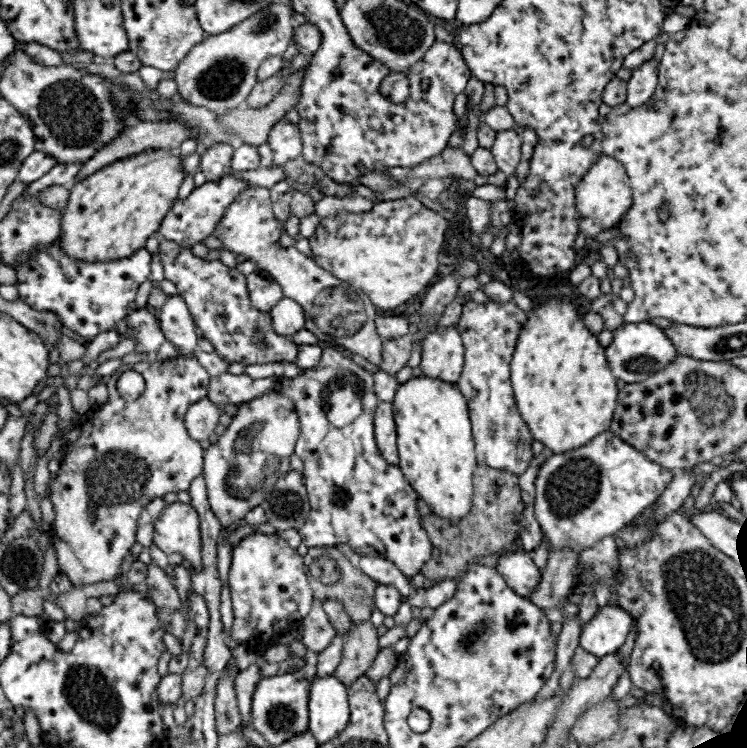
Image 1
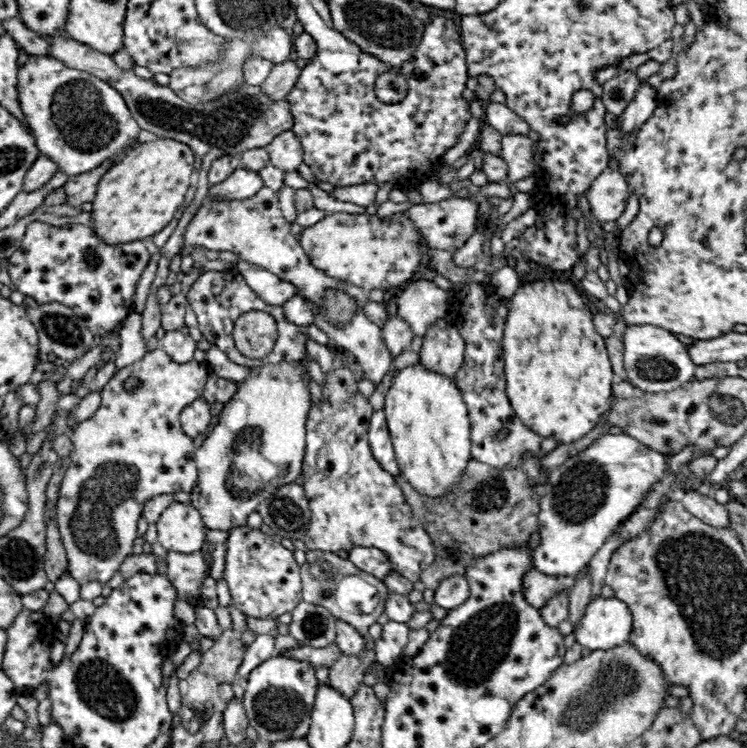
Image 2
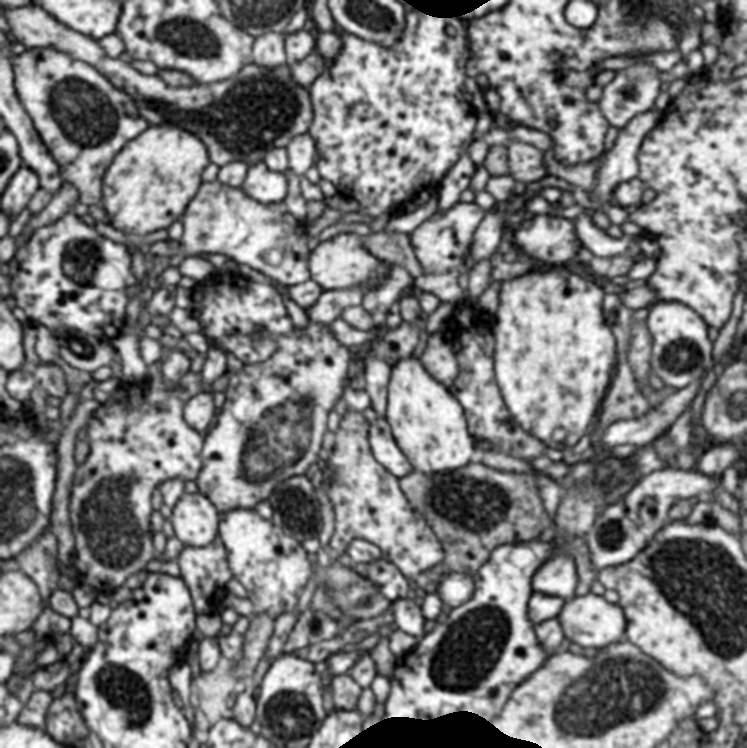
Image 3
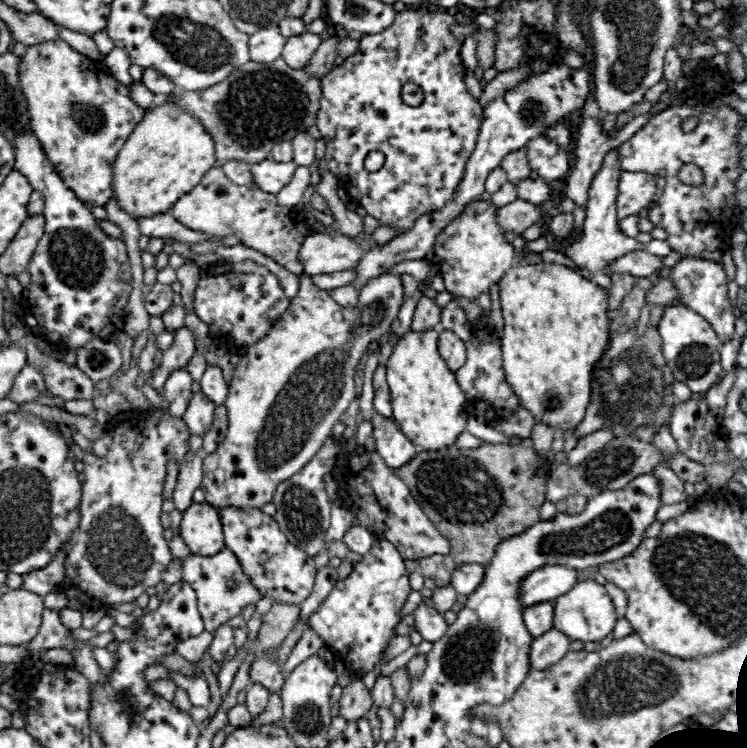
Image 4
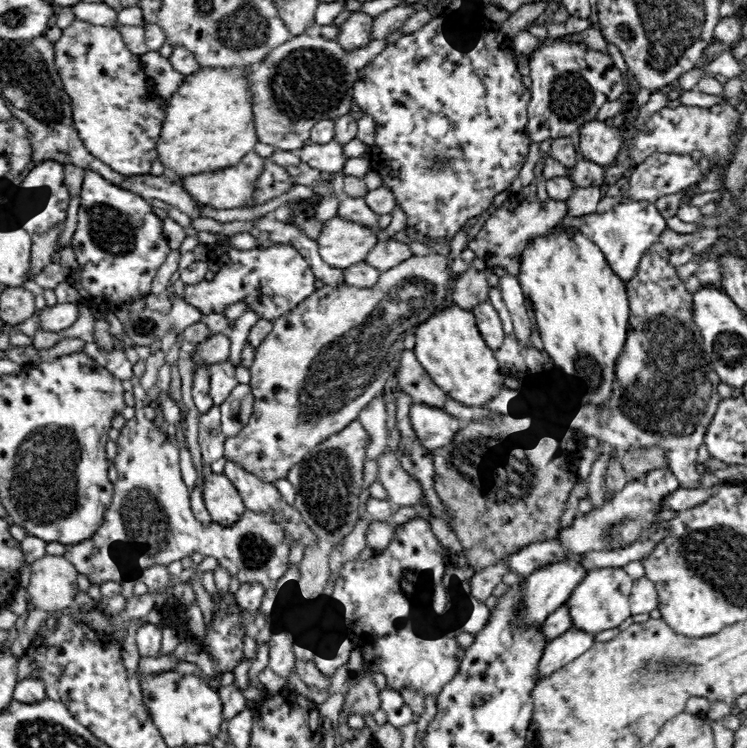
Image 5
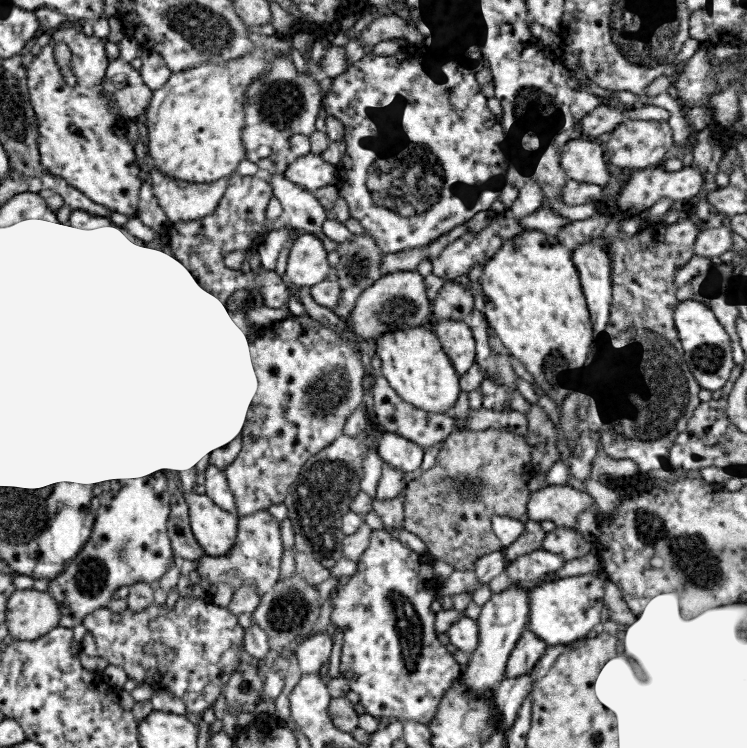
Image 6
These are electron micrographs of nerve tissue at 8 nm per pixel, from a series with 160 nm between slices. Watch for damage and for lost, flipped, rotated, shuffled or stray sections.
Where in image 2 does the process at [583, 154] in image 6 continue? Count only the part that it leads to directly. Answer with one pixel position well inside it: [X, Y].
[517, 151]

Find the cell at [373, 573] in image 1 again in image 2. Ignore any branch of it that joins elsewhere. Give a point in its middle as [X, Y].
[372, 561]

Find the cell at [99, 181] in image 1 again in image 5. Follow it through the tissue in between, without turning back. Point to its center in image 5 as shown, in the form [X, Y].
[207, 128]

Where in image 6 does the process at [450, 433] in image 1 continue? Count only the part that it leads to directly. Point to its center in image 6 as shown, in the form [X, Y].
[412, 362]

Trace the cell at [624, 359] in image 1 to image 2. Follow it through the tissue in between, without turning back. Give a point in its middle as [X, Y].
[655, 361]

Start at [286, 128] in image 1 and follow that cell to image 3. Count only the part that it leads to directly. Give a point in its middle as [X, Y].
[301, 151]

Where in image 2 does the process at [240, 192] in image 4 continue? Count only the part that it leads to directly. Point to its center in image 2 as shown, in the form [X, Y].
[253, 228]

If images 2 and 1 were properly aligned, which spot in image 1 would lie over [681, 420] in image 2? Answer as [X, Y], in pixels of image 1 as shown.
[678, 419]

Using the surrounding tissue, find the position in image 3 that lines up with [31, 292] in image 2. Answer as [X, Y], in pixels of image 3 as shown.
[22, 299]

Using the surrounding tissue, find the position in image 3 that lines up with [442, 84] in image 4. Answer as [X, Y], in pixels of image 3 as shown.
[442, 87]

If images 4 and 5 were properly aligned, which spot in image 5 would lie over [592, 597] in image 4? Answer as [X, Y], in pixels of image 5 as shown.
[616, 587]

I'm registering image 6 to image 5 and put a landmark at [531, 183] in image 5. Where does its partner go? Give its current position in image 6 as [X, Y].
[497, 203]

